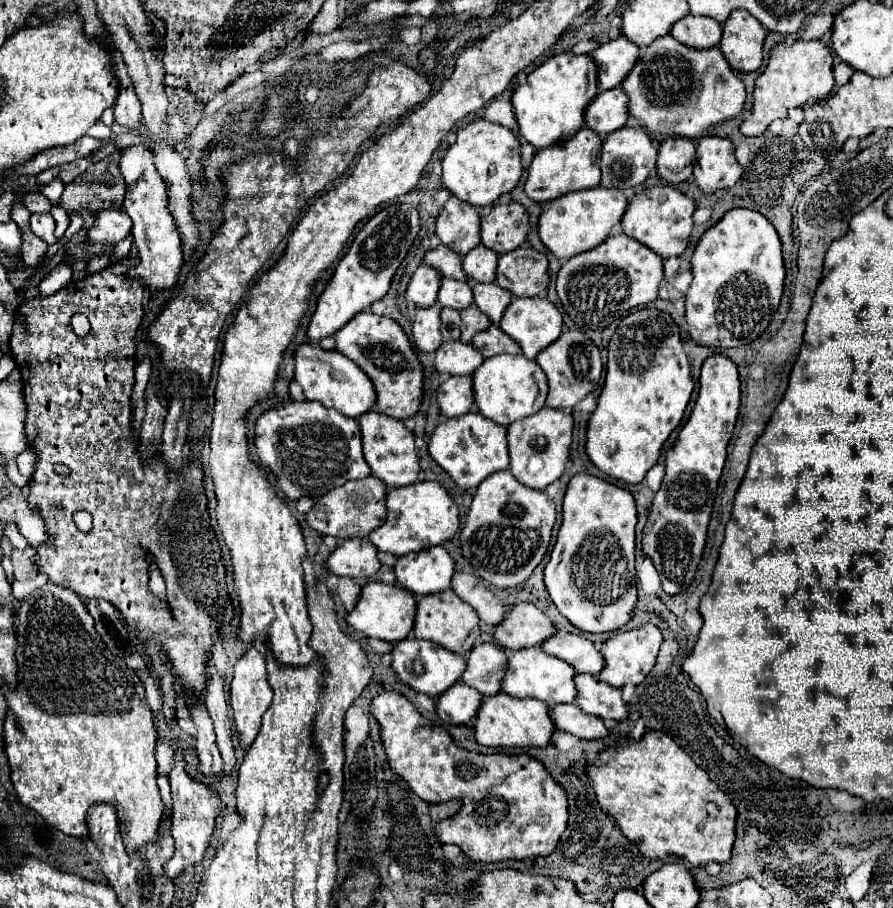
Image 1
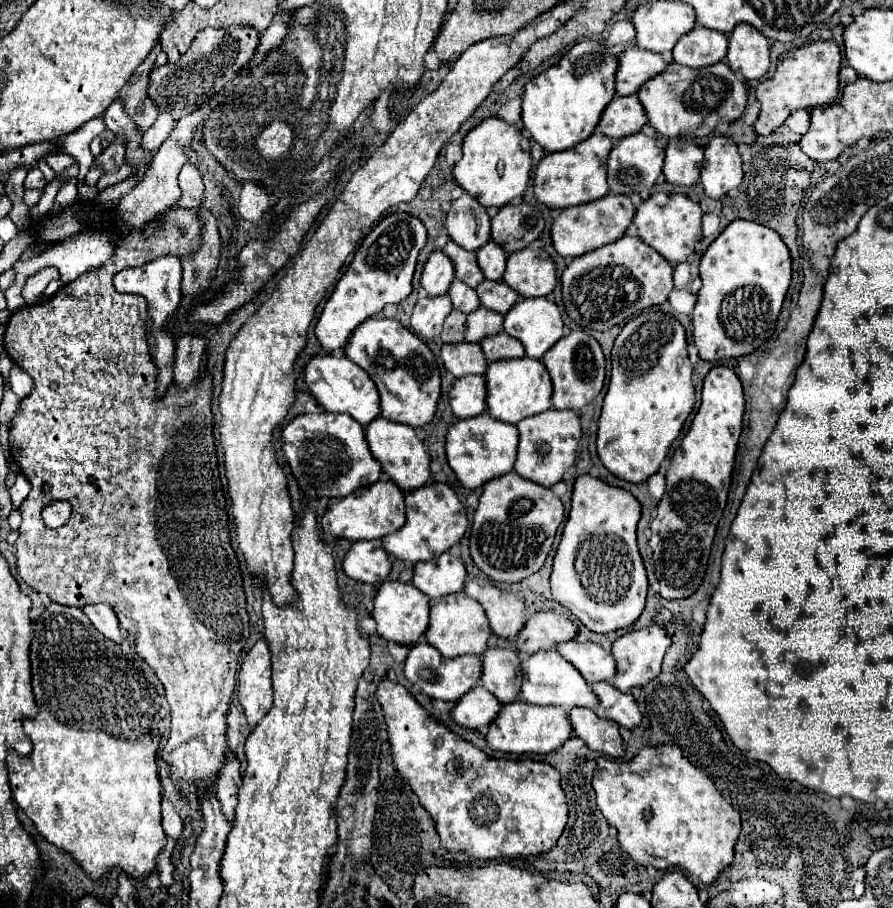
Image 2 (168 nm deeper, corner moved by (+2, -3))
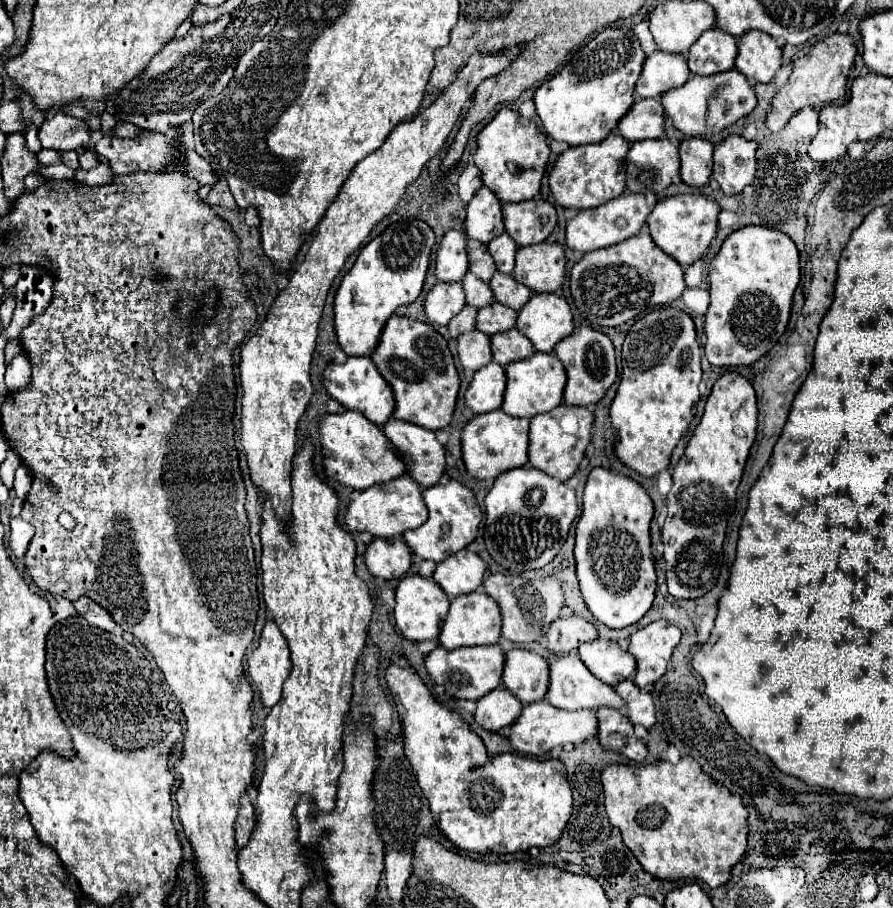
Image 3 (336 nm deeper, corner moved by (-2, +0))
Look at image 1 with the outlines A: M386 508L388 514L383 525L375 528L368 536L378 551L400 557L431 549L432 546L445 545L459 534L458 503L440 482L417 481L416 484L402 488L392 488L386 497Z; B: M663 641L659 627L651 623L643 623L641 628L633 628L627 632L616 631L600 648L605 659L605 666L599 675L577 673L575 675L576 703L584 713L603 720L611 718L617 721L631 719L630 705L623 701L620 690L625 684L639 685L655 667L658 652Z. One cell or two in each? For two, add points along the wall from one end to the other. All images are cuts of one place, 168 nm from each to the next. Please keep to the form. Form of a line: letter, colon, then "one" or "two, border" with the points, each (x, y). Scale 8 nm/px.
A: one
B: two, border (596, 675), (598, 679), (619, 689)

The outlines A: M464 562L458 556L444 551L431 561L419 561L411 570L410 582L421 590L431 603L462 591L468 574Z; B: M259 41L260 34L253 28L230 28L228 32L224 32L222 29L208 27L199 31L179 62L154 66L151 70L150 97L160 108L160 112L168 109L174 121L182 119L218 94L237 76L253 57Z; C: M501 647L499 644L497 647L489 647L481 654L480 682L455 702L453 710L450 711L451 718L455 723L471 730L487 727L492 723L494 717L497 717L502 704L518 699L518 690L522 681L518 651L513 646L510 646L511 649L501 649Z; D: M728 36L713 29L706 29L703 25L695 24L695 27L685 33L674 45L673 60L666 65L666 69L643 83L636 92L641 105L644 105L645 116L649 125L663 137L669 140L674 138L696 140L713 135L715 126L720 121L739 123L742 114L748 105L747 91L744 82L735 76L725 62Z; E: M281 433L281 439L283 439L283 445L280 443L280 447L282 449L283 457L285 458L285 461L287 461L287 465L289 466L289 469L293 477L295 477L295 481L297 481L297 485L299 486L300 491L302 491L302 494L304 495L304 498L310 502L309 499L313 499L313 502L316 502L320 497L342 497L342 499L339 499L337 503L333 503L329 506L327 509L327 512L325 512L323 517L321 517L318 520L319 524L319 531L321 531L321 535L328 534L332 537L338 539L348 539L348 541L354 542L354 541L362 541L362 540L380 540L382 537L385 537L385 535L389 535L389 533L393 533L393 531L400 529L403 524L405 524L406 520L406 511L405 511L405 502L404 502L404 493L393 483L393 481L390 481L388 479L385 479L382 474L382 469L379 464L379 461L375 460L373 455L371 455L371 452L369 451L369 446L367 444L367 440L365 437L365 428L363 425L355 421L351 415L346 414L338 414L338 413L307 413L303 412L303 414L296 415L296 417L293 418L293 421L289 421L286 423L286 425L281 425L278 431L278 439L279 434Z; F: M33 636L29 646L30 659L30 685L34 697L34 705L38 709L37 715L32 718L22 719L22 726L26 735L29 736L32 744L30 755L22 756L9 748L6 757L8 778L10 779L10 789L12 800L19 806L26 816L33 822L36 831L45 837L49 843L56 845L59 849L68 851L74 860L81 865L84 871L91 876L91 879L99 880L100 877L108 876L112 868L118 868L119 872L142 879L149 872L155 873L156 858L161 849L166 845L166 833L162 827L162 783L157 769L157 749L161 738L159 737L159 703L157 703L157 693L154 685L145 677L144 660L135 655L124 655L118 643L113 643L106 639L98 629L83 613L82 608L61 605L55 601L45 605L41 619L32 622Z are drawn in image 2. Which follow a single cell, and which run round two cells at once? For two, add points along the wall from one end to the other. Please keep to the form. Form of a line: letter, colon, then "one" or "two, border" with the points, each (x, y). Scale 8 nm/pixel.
A: one
B: one
C: two, border (478, 683), (490, 692), (502, 703)
D: two, border (673, 60), (693, 68), (707, 66), (719, 60), (724, 61)
E: two, border (382, 477), (359, 486), (342, 497)
F: one

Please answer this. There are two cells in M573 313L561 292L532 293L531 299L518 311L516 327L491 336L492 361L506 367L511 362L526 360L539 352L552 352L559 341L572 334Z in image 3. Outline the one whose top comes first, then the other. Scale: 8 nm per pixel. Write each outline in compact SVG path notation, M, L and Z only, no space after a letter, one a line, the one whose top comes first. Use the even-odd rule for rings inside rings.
M561 292L532 293L531 299L518 311L517 330L531 340L536 351L552 352L559 341L572 334L573 313Z
M517 327L491 336L491 350L492 361L503 367L511 362L526 360L536 352L531 340L521 334Z

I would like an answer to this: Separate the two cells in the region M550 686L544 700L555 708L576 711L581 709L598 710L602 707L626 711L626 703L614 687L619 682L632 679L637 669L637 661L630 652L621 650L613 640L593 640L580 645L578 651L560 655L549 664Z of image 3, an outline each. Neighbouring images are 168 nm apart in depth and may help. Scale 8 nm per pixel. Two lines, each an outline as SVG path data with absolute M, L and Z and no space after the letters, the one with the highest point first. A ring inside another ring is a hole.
M593 640L580 645L577 651L583 664L600 681L617 687L619 682L632 679L637 669L637 661L630 652L621 650L613 640Z
M576 651L567 655L560 655L549 664L550 668L550 686L546 692L544 700L549 702L555 708L562 710L576 711L581 709L598 710L602 707L615 708L619 711L626 711L626 703L613 686L605 684L593 675L589 668L583 664Z

